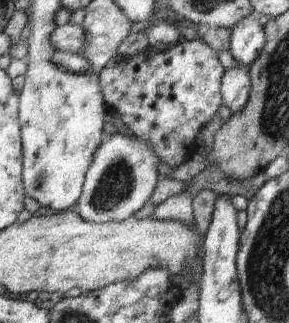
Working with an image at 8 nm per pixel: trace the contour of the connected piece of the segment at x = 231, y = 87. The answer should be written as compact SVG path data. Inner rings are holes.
M230 67L226 69L221 81L221 95L223 105L232 114L242 111L248 103L251 93L251 81L247 67Z

